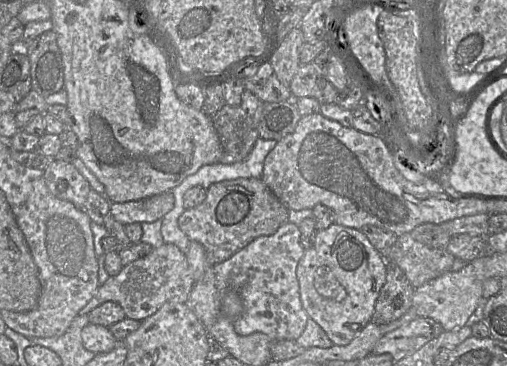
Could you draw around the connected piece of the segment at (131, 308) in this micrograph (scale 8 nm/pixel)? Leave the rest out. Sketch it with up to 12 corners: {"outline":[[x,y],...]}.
{"outline":[[165,243],[99,286],[78,315],[106,301],[143,321],[186,303],[186,254]]}

